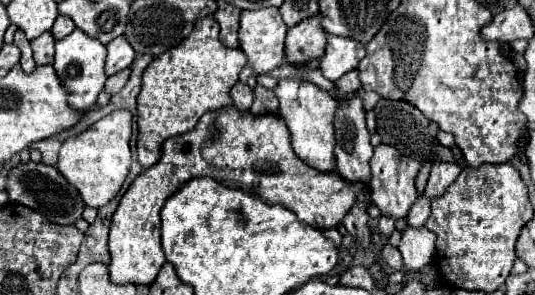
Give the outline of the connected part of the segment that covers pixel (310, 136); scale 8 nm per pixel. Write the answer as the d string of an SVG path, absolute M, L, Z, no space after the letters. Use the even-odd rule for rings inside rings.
M313 59L313 63L303 63L301 67L291 65L299 75L279 79L279 83L273 91L279 99L279 115L283 117L285 125L291 133L291 145L293 145L297 157L301 157L307 165L311 165L319 171L333 171L335 169L333 115L335 115L335 109L337 109L339 101L329 91L325 91L319 85L315 85L315 83L307 81L305 77L301 77L301 75L317 71L319 63L321 63L321 59Z

